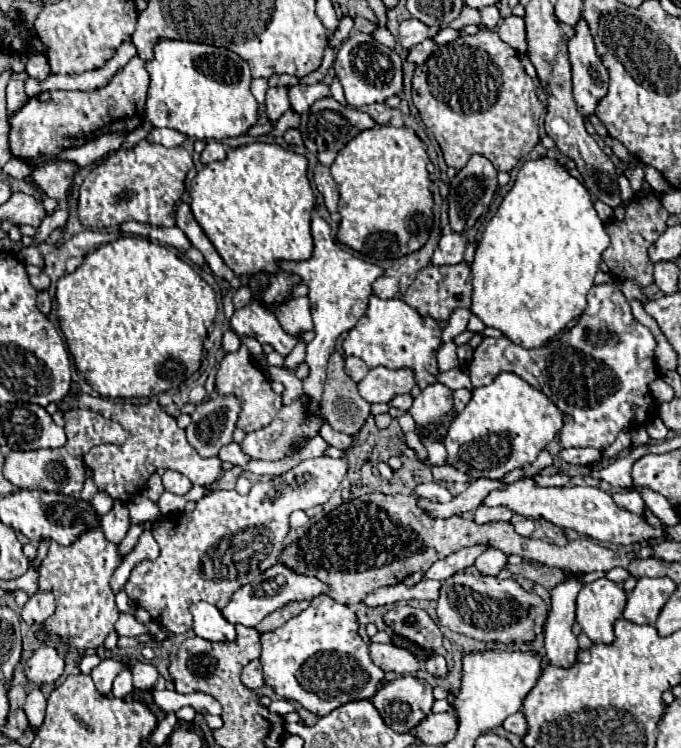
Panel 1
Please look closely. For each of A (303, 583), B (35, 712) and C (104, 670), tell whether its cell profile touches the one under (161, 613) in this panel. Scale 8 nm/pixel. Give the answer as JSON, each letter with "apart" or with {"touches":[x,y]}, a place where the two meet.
{"A":{"touches":[263,570]},"B":"apart","C":"apart"}

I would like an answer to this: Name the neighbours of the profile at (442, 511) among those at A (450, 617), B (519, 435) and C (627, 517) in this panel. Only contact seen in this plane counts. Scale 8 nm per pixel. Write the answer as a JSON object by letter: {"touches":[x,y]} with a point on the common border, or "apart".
{"A":"apart","B":{"touches":[489,477]},"C":{"touches":[489,492]}}

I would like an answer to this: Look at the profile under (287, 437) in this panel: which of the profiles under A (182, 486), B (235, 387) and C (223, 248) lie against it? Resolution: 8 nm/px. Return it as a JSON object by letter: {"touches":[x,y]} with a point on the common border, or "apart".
{"A":"apart","B":{"touches":[268,423]},"C":"apart"}

